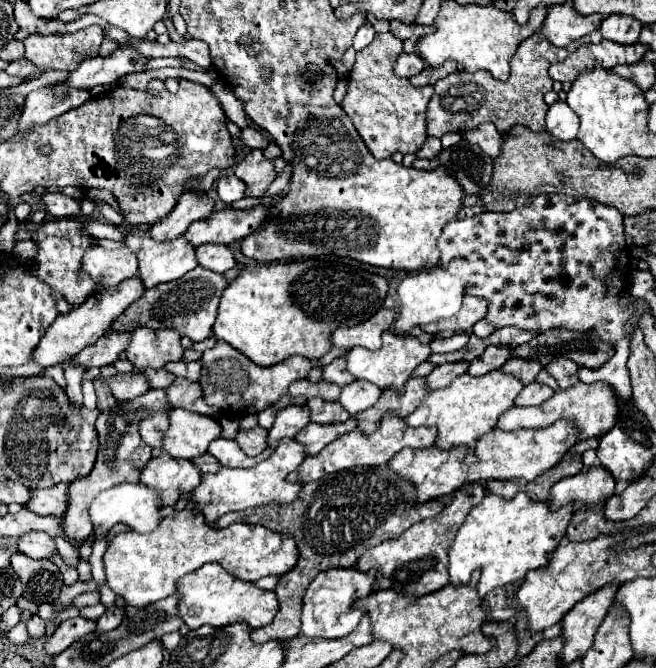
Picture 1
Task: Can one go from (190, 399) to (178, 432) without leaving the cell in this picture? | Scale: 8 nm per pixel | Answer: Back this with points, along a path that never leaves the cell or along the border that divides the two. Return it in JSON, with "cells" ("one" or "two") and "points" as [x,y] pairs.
{"cells":"two","points":[[173,409],[183,408],[184,410],[189,410],[193,413],[198,413],[204,416],[211,416],[215,419],[218,419]]}

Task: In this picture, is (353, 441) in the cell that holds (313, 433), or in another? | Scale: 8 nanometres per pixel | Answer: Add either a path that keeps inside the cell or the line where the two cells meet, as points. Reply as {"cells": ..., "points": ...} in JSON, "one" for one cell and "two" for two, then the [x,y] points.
{"cells":"two","points":[[307,457],[316,456],[334,440],[341,438],[353,429],[357,429]]}

